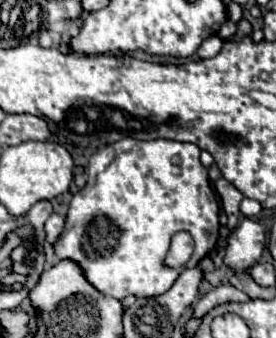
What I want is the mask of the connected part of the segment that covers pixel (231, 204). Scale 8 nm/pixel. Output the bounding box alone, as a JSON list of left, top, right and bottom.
[216,179,244,231]

